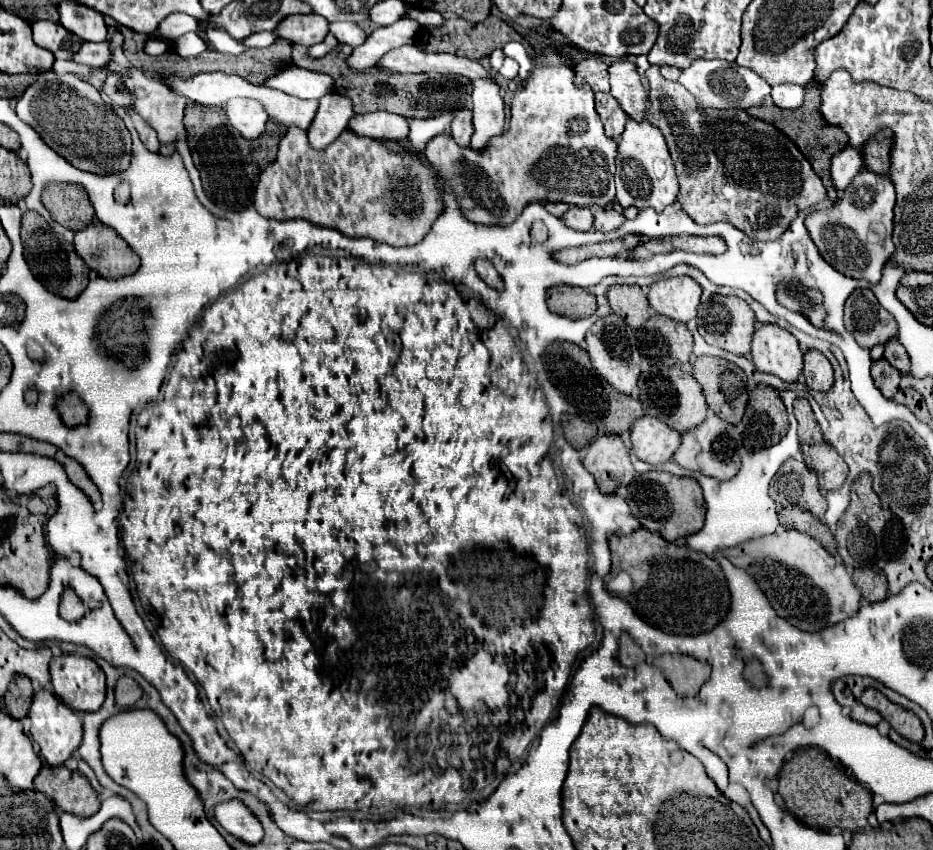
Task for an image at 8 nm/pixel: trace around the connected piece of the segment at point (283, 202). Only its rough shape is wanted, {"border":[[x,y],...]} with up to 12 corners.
{"border":[[288,128],[262,170],[264,218],[418,244],[436,170],[344,130]]}

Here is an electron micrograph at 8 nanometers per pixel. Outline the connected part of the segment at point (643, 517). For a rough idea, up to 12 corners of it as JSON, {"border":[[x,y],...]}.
{"border":[[638,474],[632,514],[668,542],[704,526],[694,478]]}

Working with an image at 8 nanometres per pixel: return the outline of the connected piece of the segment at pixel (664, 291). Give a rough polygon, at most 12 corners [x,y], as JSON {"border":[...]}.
{"border":[[690,276],[650,286],[650,306],[676,322],[698,314],[702,288]]}

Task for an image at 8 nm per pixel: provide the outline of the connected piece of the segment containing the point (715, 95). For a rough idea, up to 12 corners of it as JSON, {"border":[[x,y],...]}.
{"border":[[696,60],[678,80],[700,106],[760,106],[770,86],[756,72]]}

